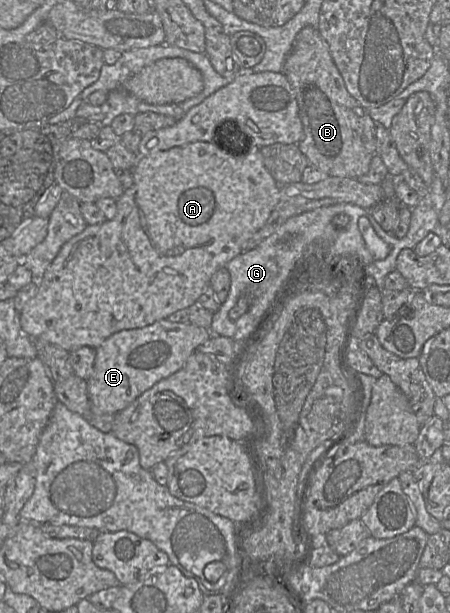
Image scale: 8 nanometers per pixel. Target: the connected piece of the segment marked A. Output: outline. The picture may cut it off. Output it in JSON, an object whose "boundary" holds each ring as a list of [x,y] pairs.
{"boundary":[[[237,131],[231,132],[228,136],[224,135],[224,137],[221,140],[215,140],[214,142],[197,141],[186,145],[177,146],[166,151],[156,152],[152,155],[139,156],[138,161],[136,162],[135,166],[132,169],[132,176],[133,176],[133,185],[130,188],[125,189],[124,193],[119,198],[116,199],[117,212],[114,218],[110,220],[105,220],[104,222],[99,224],[87,225],[87,227],[80,234],[74,236],[68,242],[66,242],[62,246],[57,256],[52,261],[52,263],[45,270],[43,277],[37,281],[38,282],[37,293],[24,305],[24,307],[18,314],[19,325],[23,333],[28,335],[31,339],[41,340],[49,344],[56,345],[68,352],[77,350],[83,346],[98,348],[108,337],[121,330],[146,327],[158,320],[167,319],[169,315],[175,313],[176,311],[189,308],[192,304],[197,302],[198,298],[203,293],[205,287],[209,285],[210,278],[212,277],[212,275],[217,270],[221,268],[226,268],[229,261],[231,261],[237,255],[243,253],[242,245],[246,241],[248,241],[255,232],[257,232],[265,225],[272,211],[274,210],[274,208],[276,207],[277,203],[280,200],[281,185],[272,177],[269,171],[266,169],[261,149],[255,145],[249,147],[249,140],[243,138],[243,136],[241,136]]]}

